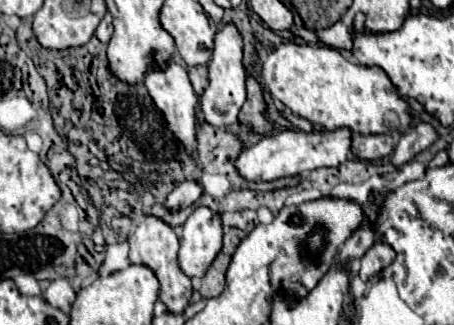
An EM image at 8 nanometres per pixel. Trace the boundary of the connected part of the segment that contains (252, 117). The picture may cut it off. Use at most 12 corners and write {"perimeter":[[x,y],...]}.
{"perimeter":[[247,78],[247,102],[239,116],[253,132],[269,134],[261,86]]}

